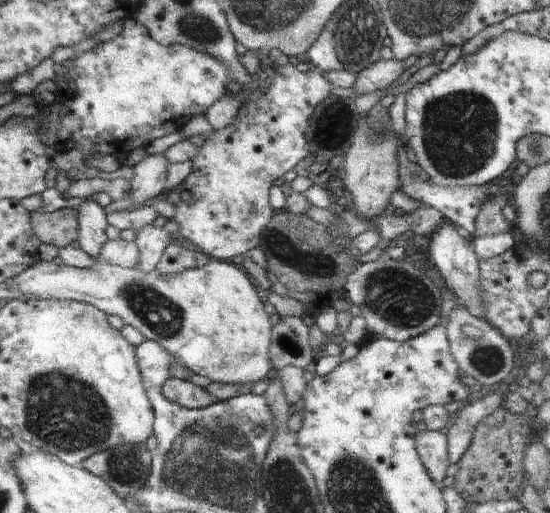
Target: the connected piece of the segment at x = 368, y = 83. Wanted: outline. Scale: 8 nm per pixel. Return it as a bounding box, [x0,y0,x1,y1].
[353,60,403,97]

